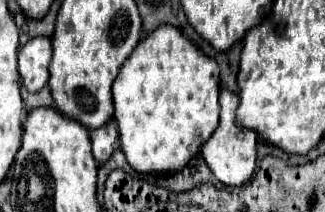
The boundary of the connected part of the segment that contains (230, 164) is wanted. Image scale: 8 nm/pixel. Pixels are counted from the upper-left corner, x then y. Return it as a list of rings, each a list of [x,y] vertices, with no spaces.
[[[223,88],[219,102],[221,102],[221,122],[219,122],[219,128],[213,132],[213,136],[203,144],[201,156],[203,156],[205,164],[209,166],[209,170],[213,172],[213,176],[221,184],[235,188],[235,186],[243,186],[255,170],[257,136],[251,130],[243,130],[243,128],[235,126],[235,112],[237,112],[237,106],[239,106],[239,98],[233,92]]]

